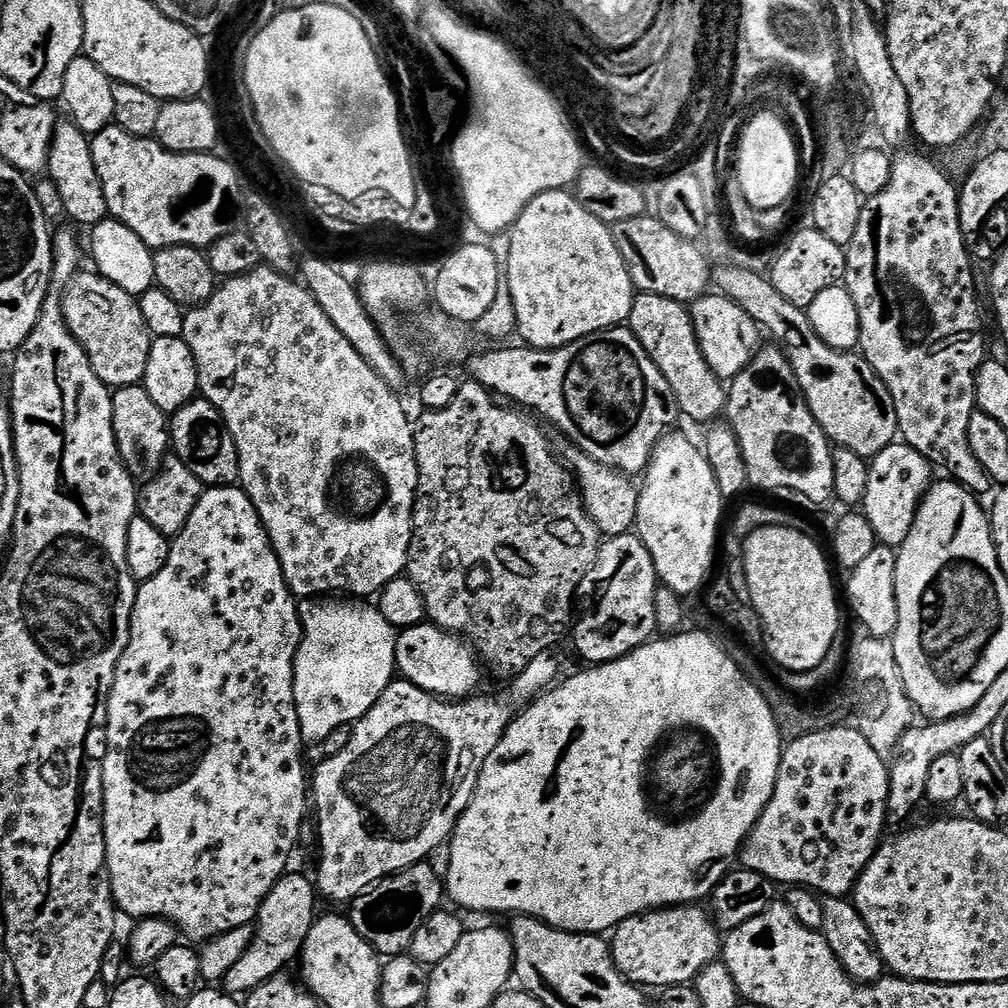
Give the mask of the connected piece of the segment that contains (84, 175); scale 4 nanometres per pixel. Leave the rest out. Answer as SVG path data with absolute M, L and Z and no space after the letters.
M71 118L61 119L52 134L52 141L48 146L46 176L58 188L59 197L65 206L64 216L72 219L73 225L81 224L85 230L91 230L103 220L109 219L106 194L102 191L102 178L98 178L98 170L94 166L89 133L81 130Z

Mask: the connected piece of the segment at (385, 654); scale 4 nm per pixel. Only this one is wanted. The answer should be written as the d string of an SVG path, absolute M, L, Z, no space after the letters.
M329 594L323 598L304 598L298 604L300 610L300 625L304 633L300 639L298 646L298 654L294 662L294 702L298 710L298 722L300 723L300 733L304 739L305 745L319 746L326 738L326 734L338 730L338 726L346 726L347 724L355 725L356 721L361 720L365 714L374 706L374 702L378 702L378 698L392 683L397 675L396 667L396 638L398 629L390 622L386 622L386 618L380 613L379 607L375 603L365 602L360 598L337 598L335 595Z

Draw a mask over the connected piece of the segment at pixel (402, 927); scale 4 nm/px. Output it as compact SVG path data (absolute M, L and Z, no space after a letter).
M421 862L403 868L384 880L379 880L367 892L351 901L350 919L354 930L362 934L364 941L381 957L391 958L407 953L412 946L414 934L418 934L418 926L430 918L446 900L446 884L431 868L431 863Z

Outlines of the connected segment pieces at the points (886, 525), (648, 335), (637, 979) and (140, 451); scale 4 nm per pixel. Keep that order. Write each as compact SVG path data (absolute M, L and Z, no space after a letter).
M903 442L886 446L886 450L871 457L868 469L870 479L862 505L864 517L870 526L874 526L874 534L883 547L899 549L910 534L910 526L914 526L920 501L934 483L934 469L926 458L922 458L922 454L918 454L918 450Z
M636 292L632 298L626 327L634 334L634 338L638 338L638 342L642 342L642 350L646 350L654 366L662 370L662 378L670 382L670 390L674 390L681 417L689 416L694 423L708 426L719 417L716 416L719 412L721 415L725 411L728 403L725 381L717 378L714 370L710 370L698 346L692 313L685 305L662 294Z
M677 906L675 908L655 908L652 912L643 912L622 921L611 933L610 947L612 961L628 981L645 989L663 990L675 984L692 984L696 975L707 964L717 963L722 952L722 933L715 920L700 906Z
M126 384L112 392L112 425L114 426L118 454L129 474L140 482L151 478L164 464L164 458L170 452L169 417L161 408L154 406L154 398L150 398L150 394L144 387L140 384Z

